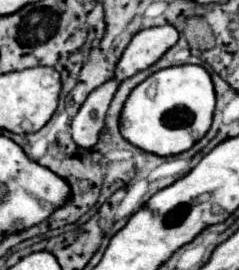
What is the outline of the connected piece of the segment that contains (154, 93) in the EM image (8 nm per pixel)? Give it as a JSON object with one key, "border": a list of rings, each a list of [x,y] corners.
{"border":[[[172,66],[154,72],[148,76],[142,84],[138,84],[128,100],[124,102],[122,114],[120,114],[120,134],[134,144],[136,148],[156,154],[156,156],[176,156],[186,150],[190,150],[210,128],[212,124],[212,112],[214,112],[214,84],[210,80],[210,74],[202,66]]]}

